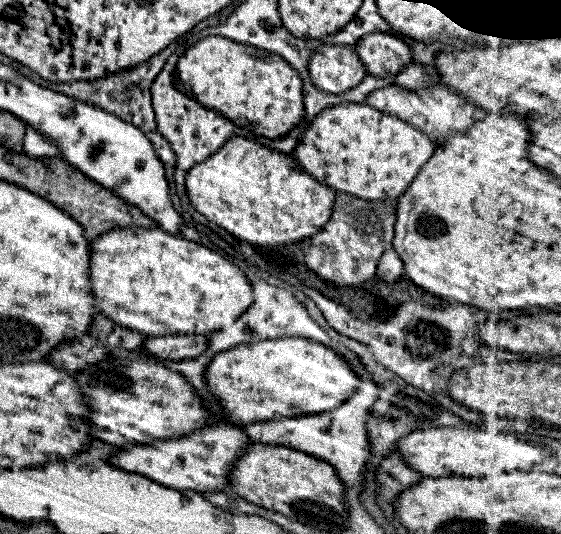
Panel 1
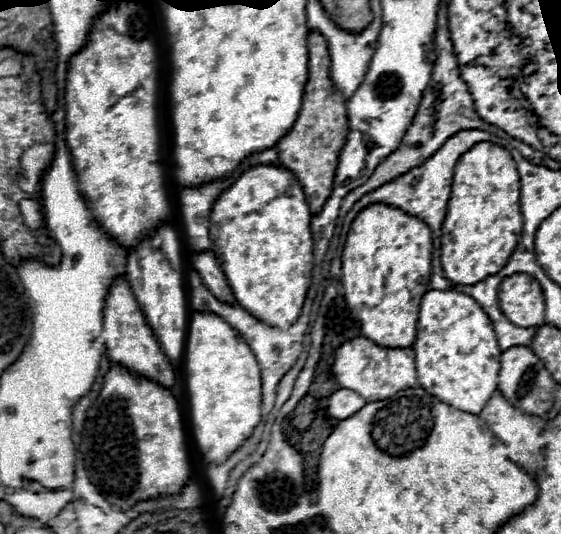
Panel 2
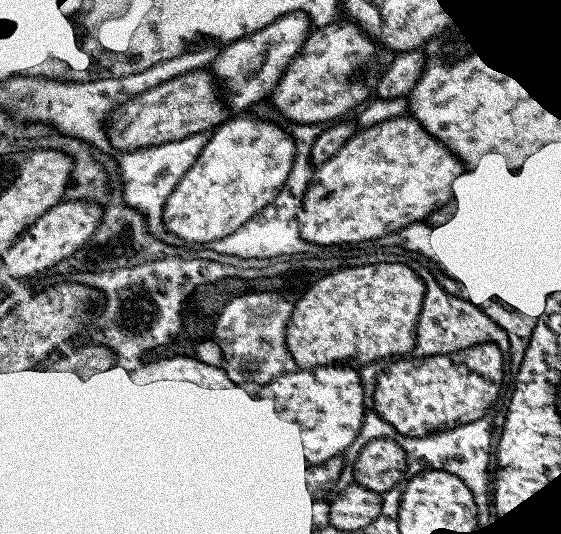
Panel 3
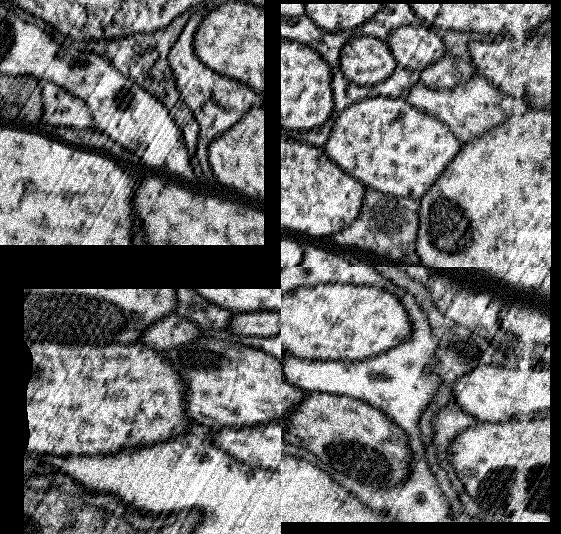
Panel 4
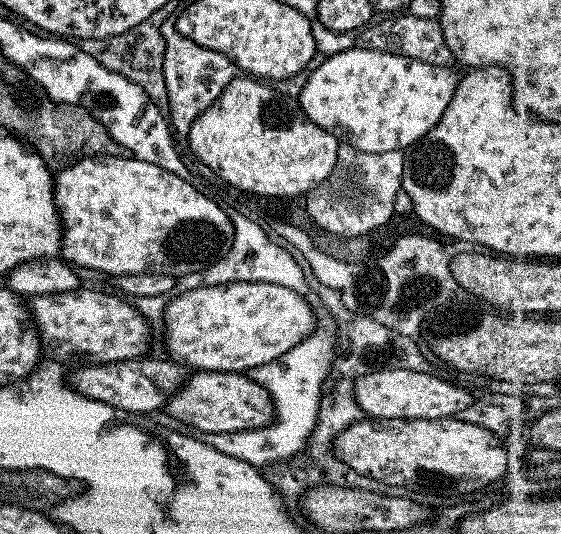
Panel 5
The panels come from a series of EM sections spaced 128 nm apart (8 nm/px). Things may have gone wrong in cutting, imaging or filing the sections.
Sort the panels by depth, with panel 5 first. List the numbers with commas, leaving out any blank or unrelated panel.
5, 3, 1, 4, 2

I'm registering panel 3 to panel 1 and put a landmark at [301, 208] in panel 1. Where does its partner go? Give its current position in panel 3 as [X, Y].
[309, 340]

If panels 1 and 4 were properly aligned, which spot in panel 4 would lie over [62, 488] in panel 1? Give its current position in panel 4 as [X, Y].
[127, 466]

